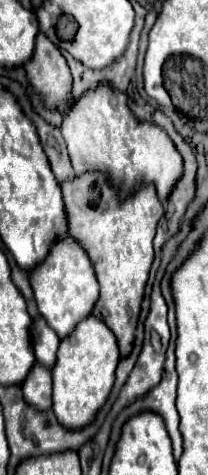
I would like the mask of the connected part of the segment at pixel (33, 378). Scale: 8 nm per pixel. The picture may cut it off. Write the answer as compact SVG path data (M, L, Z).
M40 361L34 363L32 371L28 373L28 379L22 383L24 399L34 405L40 411L46 411L52 407L52 377L50 369L42 365Z

